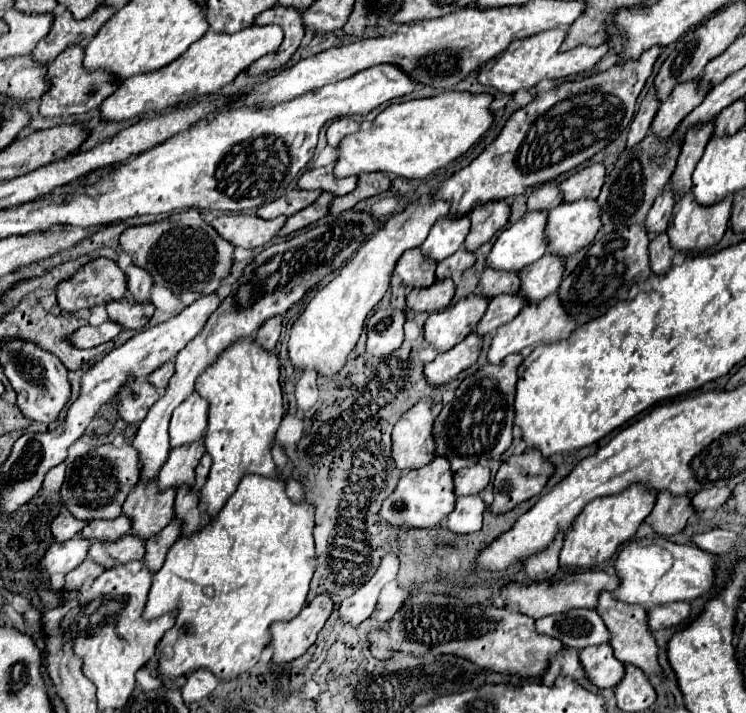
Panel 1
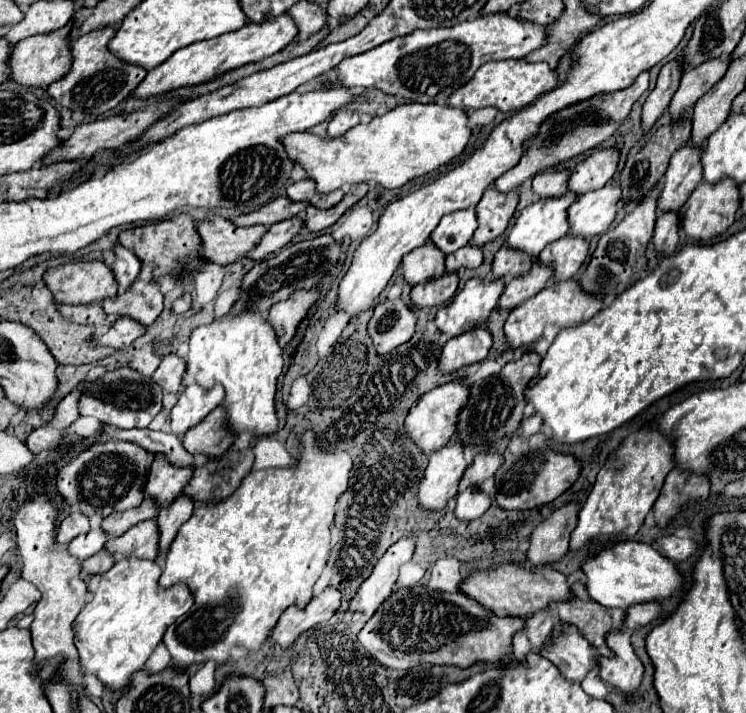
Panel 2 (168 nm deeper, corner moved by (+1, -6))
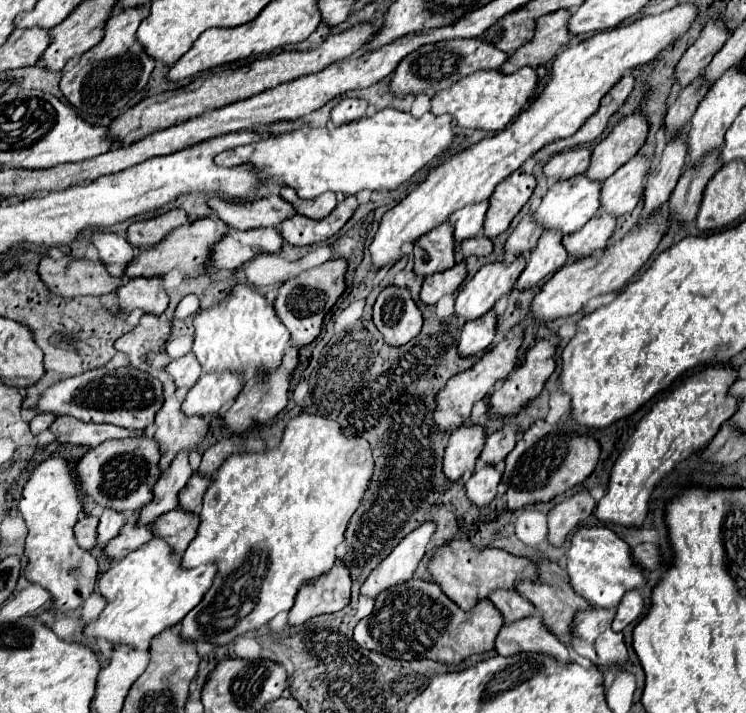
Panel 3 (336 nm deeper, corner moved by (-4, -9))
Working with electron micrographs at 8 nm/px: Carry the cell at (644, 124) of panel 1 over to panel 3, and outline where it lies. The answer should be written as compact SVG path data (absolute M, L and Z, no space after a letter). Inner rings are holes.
M712 17L706 27L702 29L700 39L688 47L684 51L684 57L678 61L676 69L674 69L674 77L676 77L676 85L674 89L684 89L686 85L690 85L696 77L700 77L700 73L704 71L704 67L710 63L710 59L714 57L714 53L724 45L724 41L728 39L728 29L724 25L718 25L714 21L716 17Z

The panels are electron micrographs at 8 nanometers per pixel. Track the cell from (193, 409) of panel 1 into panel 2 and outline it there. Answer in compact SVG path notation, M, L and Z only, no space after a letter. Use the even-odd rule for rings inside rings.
M189 384L181 390L177 404L171 408L171 428L173 434L183 436L191 426L201 422L213 408L217 408L225 398L223 386L203 388L199 384Z

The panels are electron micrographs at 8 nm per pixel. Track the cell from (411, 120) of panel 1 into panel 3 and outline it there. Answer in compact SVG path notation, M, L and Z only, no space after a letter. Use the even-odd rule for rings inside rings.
M382 109L374 117L362 117L342 127L296 129L276 137L224 151L216 157L218 165L250 163L262 169L262 177L282 177L294 187L298 197L314 199L326 191L356 195L362 189L394 191L416 171L440 157L456 139L450 115L426 113L420 119L396 109Z

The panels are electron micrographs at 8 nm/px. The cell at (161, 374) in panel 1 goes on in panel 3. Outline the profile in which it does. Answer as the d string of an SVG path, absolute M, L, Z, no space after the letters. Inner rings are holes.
M186 353L184 357L178 357L178 359L170 361L166 371L174 379L176 387L192 389L196 385L196 381L198 381L200 373L202 373L202 367L200 367L198 359L194 357L194 353Z

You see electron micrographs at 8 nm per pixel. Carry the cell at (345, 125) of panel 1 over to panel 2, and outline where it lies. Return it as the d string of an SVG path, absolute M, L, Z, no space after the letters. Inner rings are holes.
M341 108L329 122L329 128L327 128L327 134L331 138L337 138L337 136L343 136L349 128L353 128L355 124L359 124L359 114L351 108Z

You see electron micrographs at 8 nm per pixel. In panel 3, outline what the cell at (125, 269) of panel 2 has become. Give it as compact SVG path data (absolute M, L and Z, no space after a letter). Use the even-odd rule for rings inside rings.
M94 233L92 243L96 245L104 265L118 267L122 273L126 271L126 265L130 265L130 261L134 259L134 247L116 233Z

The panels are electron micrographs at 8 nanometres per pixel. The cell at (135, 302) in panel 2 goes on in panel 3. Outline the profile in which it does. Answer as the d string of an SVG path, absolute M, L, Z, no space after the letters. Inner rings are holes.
M158 277L130 279L116 293L118 293L118 303L122 313L132 313L134 309L140 309L144 313L162 315L168 307L168 295L160 291Z

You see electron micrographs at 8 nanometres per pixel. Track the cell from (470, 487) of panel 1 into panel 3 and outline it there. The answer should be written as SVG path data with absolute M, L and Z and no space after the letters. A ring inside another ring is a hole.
M504 425L502 429L498 429L496 433L492 433L486 439L484 449L480 453L480 459L486 465L498 465L500 461L506 459L506 455L514 449L514 445L516 445L516 427Z

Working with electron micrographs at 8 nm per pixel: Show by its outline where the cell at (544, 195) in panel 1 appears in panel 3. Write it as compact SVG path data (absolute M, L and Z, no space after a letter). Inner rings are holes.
M578 147L578 149L570 149L570 151L562 151L556 153L546 165L544 165L544 177L546 179L568 179L568 177L576 177L586 173L590 165L590 149L586 147Z

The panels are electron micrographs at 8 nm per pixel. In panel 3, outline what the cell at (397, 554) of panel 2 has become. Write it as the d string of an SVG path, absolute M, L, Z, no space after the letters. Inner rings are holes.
M424 523L412 533L408 533L394 551L370 573L366 583L362 585L362 595L368 595L372 599L378 597L378 593L390 589L390 585L398 585L404 581L410 581L414 577L414 571L420 563L420 559L426 553L426 545L430 543L430 537L434 533L434 523Z

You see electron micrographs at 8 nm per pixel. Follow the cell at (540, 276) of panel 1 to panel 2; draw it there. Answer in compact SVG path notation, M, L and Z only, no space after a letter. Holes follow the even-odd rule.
M565 234L557 242L549 244L539 254L539 258L543 264L553 262L553 266L555 266L553 280L559 282L559 280L567 280L577 274L577 270L581 268L581 264L587 258L587 252L589 252L589 242L585 238Z

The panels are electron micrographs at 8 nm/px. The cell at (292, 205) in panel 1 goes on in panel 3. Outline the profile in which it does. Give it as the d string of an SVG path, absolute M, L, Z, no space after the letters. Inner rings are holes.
M270 195L266 199L246 203L246 205L236 205L236 203L226 203L218 197L210 199L208 205L218 213L218 217L240 231L256 229L256 227L278 227L282 221L294 217L294 207L284 201L280 195Z

